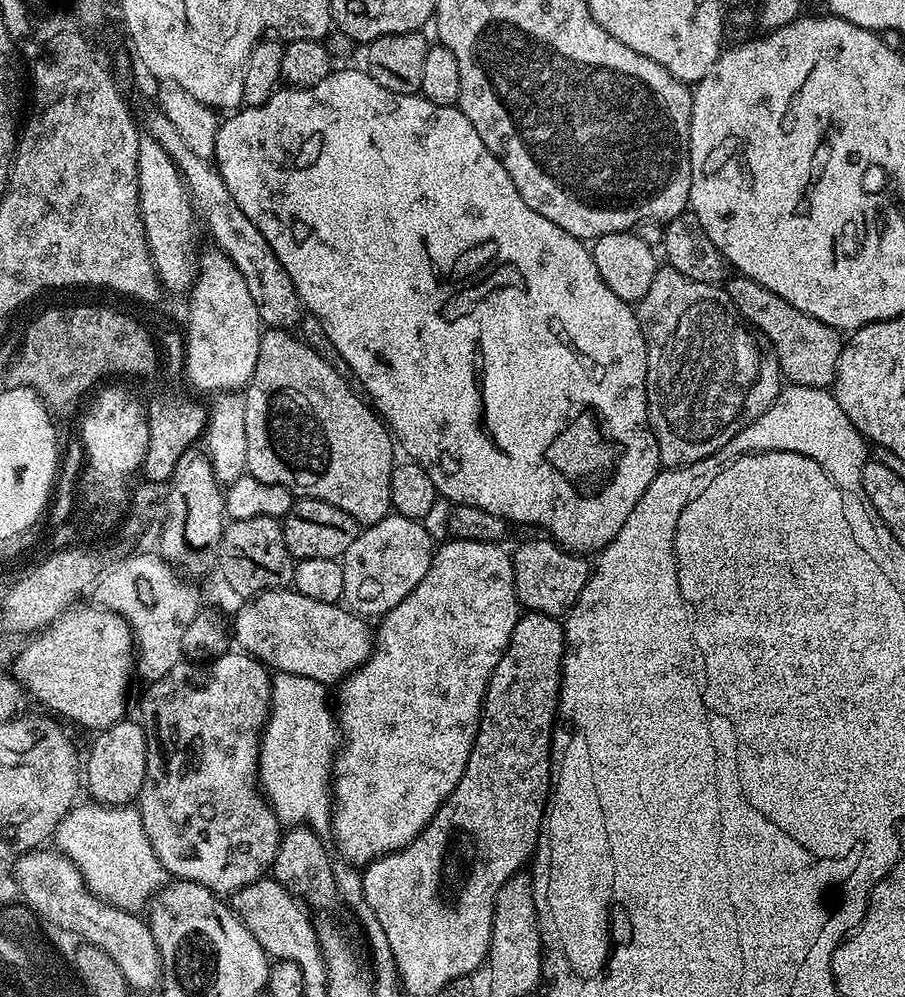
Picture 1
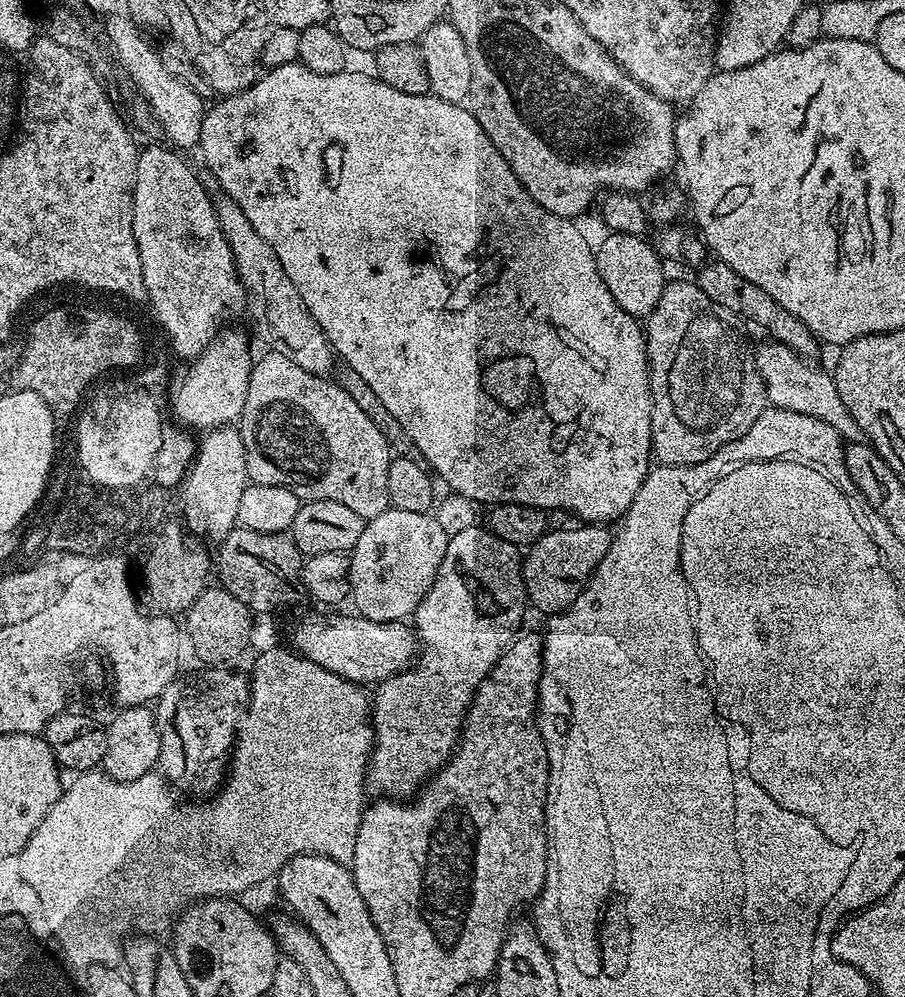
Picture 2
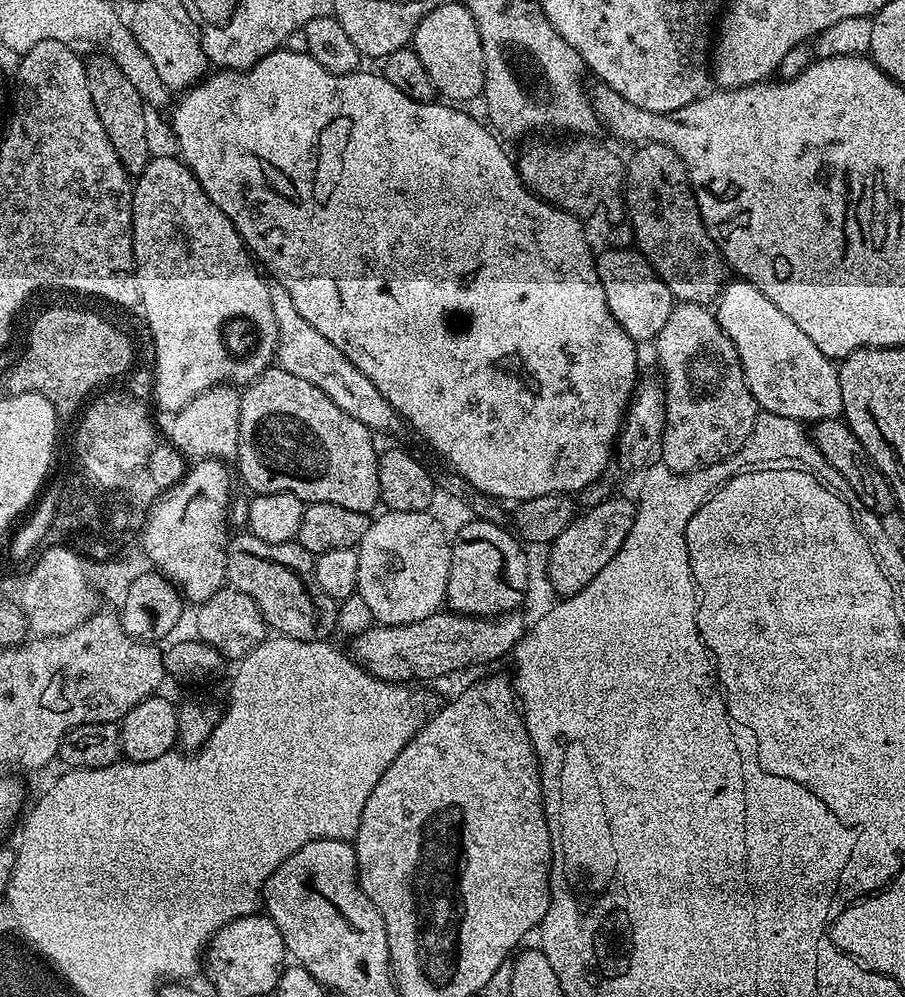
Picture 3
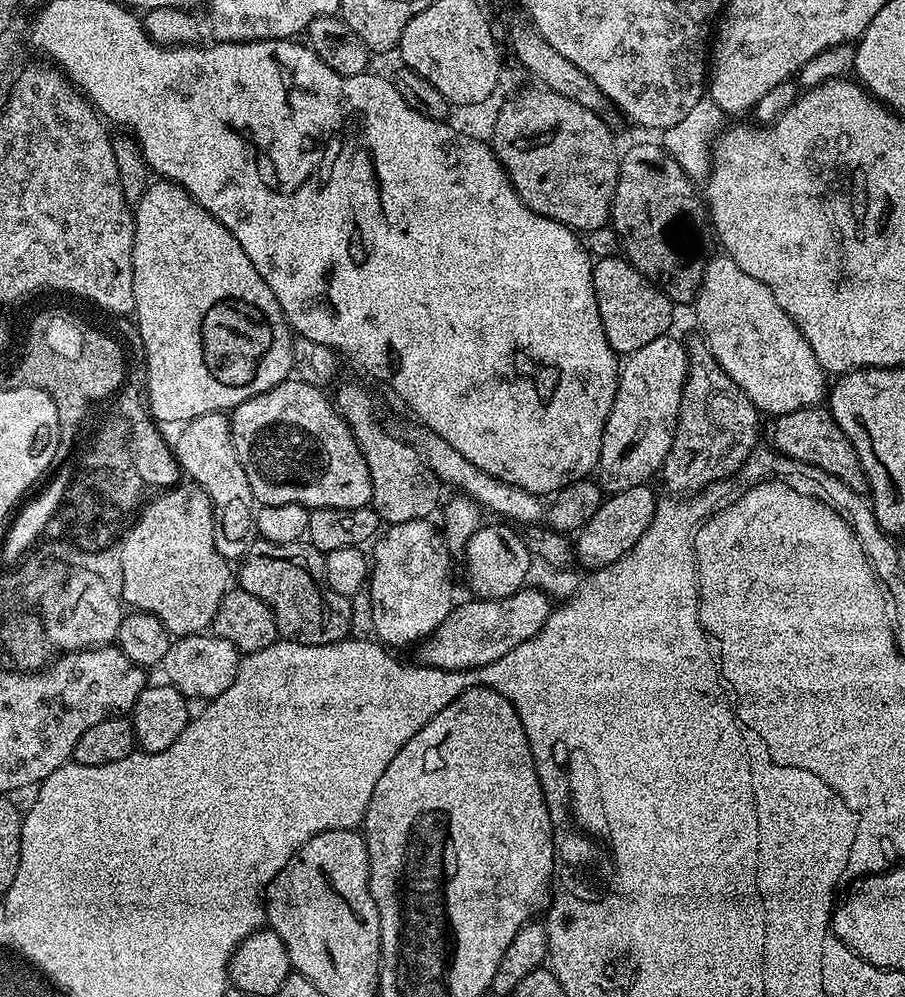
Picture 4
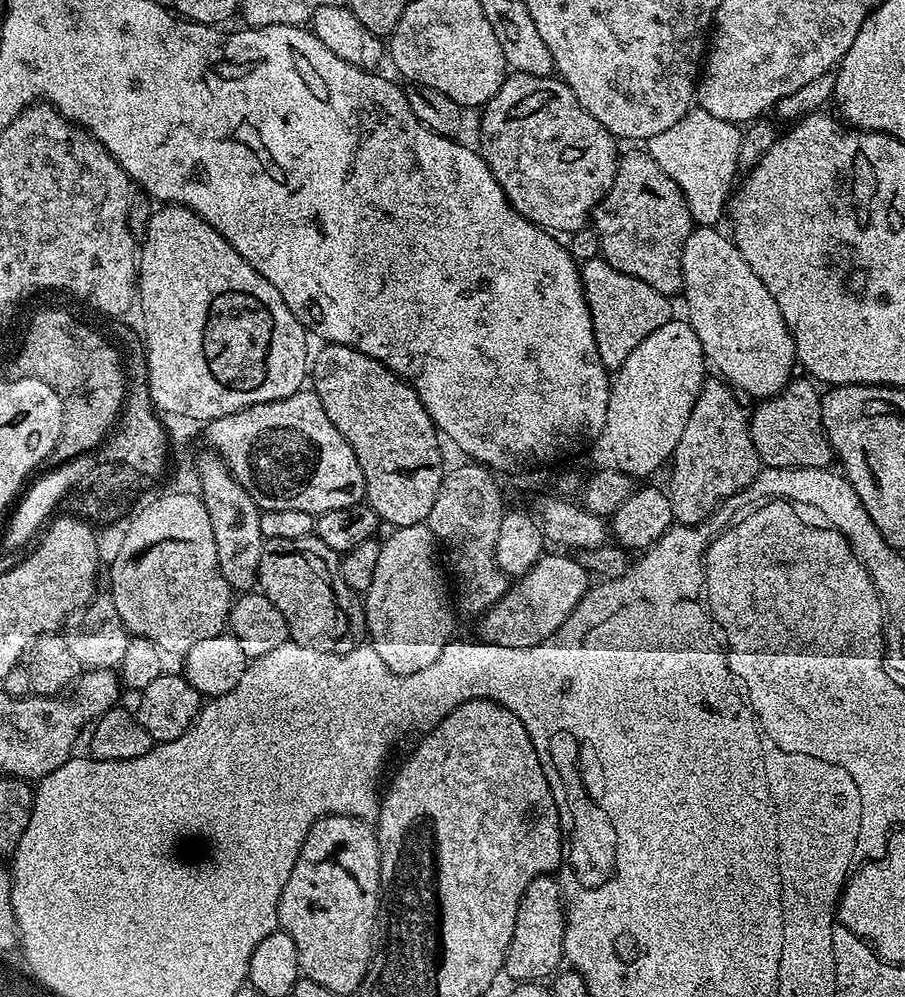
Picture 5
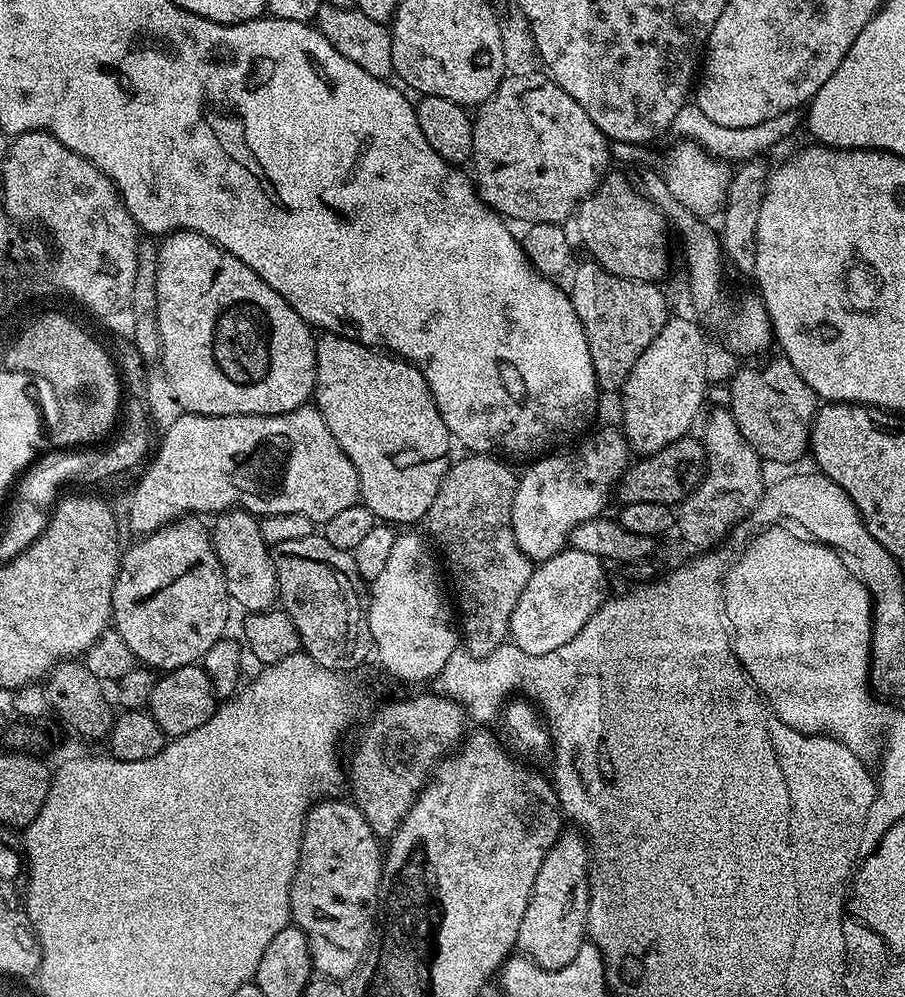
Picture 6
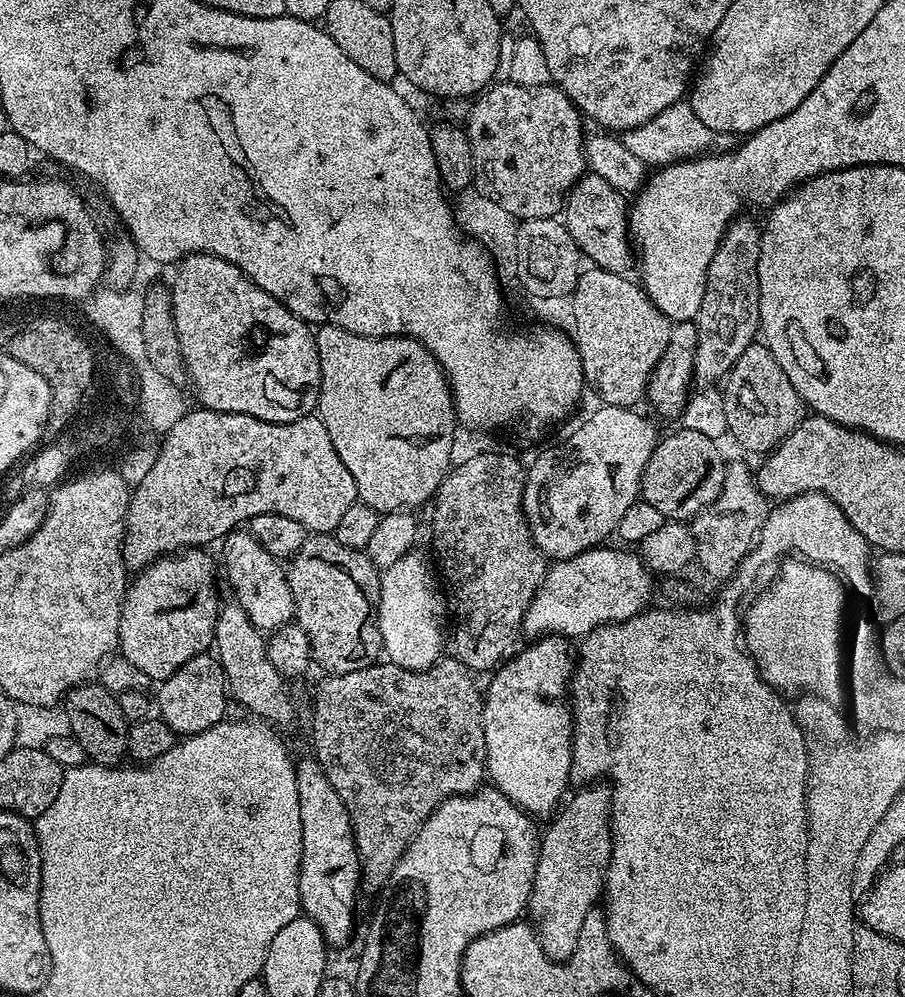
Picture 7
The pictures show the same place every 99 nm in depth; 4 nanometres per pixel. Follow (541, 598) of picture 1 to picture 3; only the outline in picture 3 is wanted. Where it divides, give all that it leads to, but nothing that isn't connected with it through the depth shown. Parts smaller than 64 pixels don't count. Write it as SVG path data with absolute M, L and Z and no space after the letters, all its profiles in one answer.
M613 495L601 505L577 515L562 534L547 549L548 552L548 580L552 588L557 592L557 597L567 598L578 594L618 554L622 542L626 542L626 534L630 534L630 526L634 526L636 517L635 503L630 499L623 500L622 497Z

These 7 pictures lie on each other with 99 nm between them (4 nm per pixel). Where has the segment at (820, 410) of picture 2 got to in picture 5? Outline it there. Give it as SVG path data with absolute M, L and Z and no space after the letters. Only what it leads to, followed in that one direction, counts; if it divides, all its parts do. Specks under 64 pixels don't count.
M695 227L683 244L686 319L700 340L705 359L727 383L756 400L768 399L791 383L796 368L793 336L770 290L754 274L735 241L719 230Z

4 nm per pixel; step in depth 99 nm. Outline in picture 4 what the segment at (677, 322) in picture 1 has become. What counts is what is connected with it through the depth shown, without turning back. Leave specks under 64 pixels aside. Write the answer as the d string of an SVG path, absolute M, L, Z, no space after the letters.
M693 351L682 390L680 419L662 467L662 477L672 491L669 493L695 494L709 484L735 476L758 446L756 435L760 432L760 420L761 413L724 373L712 353Z

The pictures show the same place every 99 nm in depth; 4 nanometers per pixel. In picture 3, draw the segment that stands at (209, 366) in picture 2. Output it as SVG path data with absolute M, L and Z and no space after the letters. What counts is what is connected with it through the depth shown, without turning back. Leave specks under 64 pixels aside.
M217 386L198 394L181 412L175 413L168 424L168 436L173 448L185 457L196 460L231 461L238 450L241 393L232 386Z

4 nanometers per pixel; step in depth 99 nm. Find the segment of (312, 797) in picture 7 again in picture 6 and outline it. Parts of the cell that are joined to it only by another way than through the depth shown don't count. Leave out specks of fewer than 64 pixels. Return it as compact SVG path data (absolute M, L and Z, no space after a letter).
M325 798L308 811L300 843L300 861L290 886L292 924L302 929L310 942L313 969L321 977L338 981L343 981L344 976L351 977L364 963L378 919L382 867L381 841L372 833L370 822L366 822L355 803L345 800Z

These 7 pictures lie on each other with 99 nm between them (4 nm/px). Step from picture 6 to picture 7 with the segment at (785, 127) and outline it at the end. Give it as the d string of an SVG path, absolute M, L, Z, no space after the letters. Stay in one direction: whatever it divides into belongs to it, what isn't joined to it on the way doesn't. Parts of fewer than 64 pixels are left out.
M687 99L674 102L674 106L666 106L662 114L654 114L650 122L642 122L642 126L634 126L623 133L623 144L635 157L647 166L663 166L676 164L680 160L691 160L697 156L735 149L737 137L731 132L715 132L694 114L691 103Z

